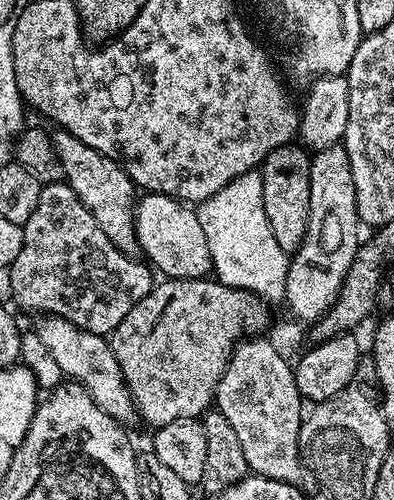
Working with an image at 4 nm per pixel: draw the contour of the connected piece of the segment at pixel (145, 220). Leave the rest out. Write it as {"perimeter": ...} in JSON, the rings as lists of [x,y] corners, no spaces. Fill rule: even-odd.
{"perimeter":[[[149,193],[140,198],[136,212],[140,250],[168,278],[203,279],[213,271],[213,257],[196,212],[174,196]]]}

